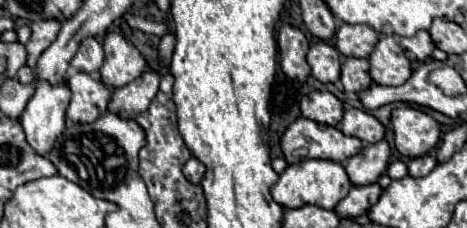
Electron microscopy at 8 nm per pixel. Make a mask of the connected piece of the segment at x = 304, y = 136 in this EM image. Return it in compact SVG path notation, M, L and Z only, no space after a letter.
M298 118L284 132L280 146L288 164L296 162L292 152L302 146L308 148L310 152L308 158L346 162L348 158L352 158L362 150L362 140L354 136L346 136L334 126L318 124L308 118Z

